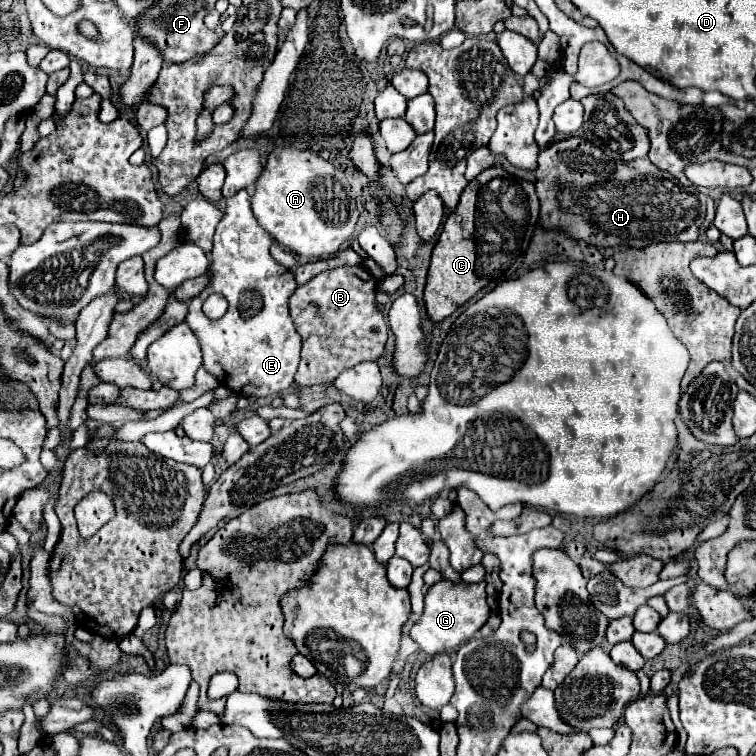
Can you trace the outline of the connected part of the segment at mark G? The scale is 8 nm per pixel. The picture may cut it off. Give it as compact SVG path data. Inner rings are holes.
M438 581L426 591L424 597L424 613L416 625L410 629L410 637L422 647L426 655L448 653L458 649L460 645L468 643L474 633L488 621L490 609L486 603L486 583L448 583Z

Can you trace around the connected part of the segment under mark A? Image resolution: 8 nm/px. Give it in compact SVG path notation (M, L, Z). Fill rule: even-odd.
M278 147L270 153L262 175L256 181L252 195L252 211L260 225L288 251L306 259L328 259L340 251L340 247L354 235L360 211L356 207L356 197L346 175L332 163L310 151L298 151L292 147Z

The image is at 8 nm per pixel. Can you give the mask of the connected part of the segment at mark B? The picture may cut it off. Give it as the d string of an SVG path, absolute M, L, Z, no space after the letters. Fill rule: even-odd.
M364 265L356 267L336 267L312 277L306 285L300 285L290 297L290 317L296 325L296 331L306 341L304 359L296 371L296 383L302 387L326 385L332 383L344 369L354 367L362 361L376 361L388 339L388 325L382 313L376 309L376 279L368 279L368 269Z

